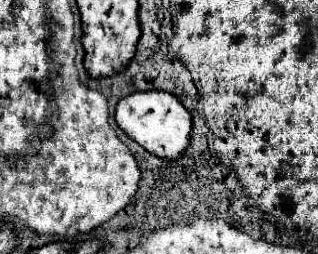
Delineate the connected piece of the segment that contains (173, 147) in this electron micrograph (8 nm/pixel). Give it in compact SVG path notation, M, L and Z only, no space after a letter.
M147 90L147 92L135 92L131 96L125 96L117 104L115 112L117 126L139 146L143 146L147 152L175 160L183 154L183 148L189 146L189 134L191 134L191 114L181 104L181 100L163 90Z

